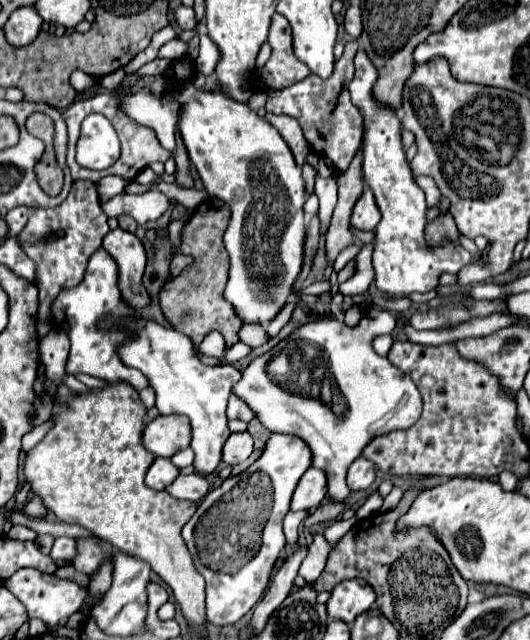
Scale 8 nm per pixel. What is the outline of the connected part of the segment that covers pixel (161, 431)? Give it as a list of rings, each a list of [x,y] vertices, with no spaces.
[[[159,416],[147,422],[143,430],[143,446],[161,458],[171,458],[179,450],[189,448],[191,442],[191,424],[187,416]]]

